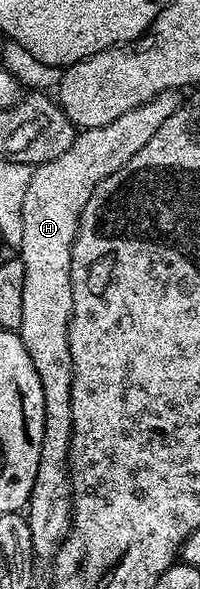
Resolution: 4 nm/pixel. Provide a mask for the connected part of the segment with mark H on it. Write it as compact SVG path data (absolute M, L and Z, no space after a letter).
M171 90L156 94L144 106L136 106L128 110L128 114L120 114L116 122L108 122L108 126L96 126L79 131L75 135L72 146L60 154L60 158L52 158L48 162L37 165L30 173L28 190L24 194L24 238L20 249L20 259L24 262L24 318L20 335L28 354L32 358L32 366L36 366L36 374L40 374L40 386L44 386L44 446L40 446L40 470L36 470L36 482L32 486L28 519L32 546L35 557L39 561L53 561L58 552L58 545L66 541L70 532L72 519L72 493L70 491L70 439L72 438L72 354L68 346L68 325L70 315L74 313L72 302L72 286L70 285L70 259L72 246L78 233L78 223L82 217L88 198L92 198L92 190L104 178L116 174L120 166L124 166L136 154L136 150L144 150L148 146L152 134L176 114L182 105L183 97L177 91Z

